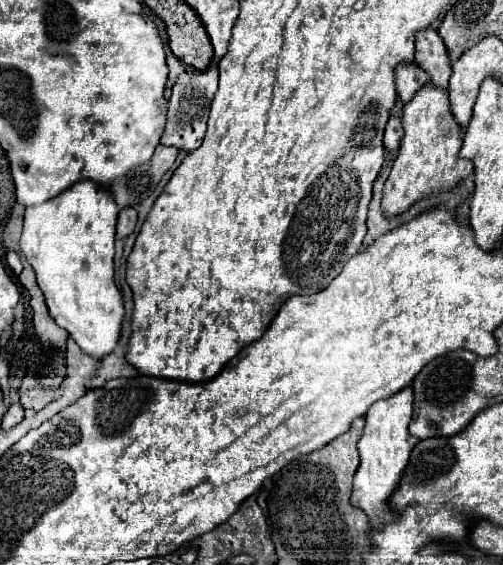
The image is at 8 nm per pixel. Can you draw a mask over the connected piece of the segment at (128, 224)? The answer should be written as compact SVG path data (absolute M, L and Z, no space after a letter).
M133 207L121 209L119 211L119 219L117 219L117 237L125 239L127 235L133 233L135 225L137 225L137 211Z

